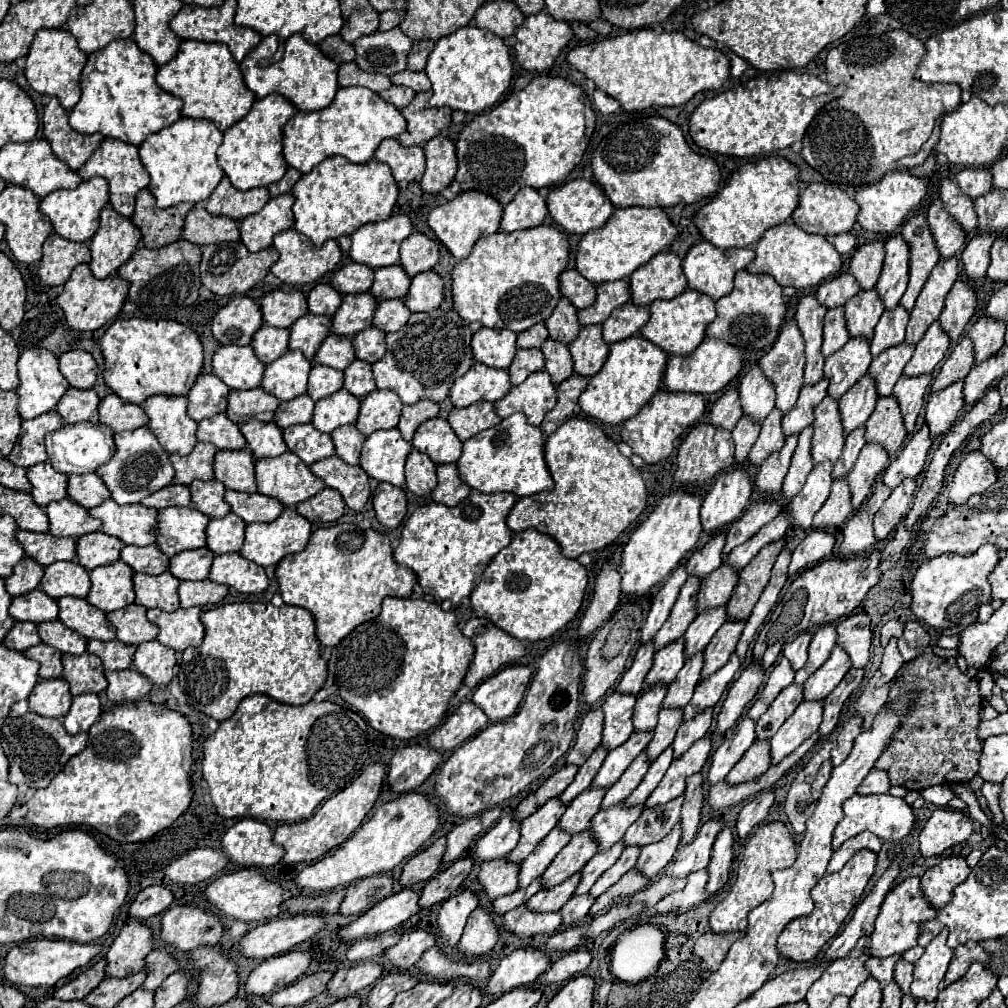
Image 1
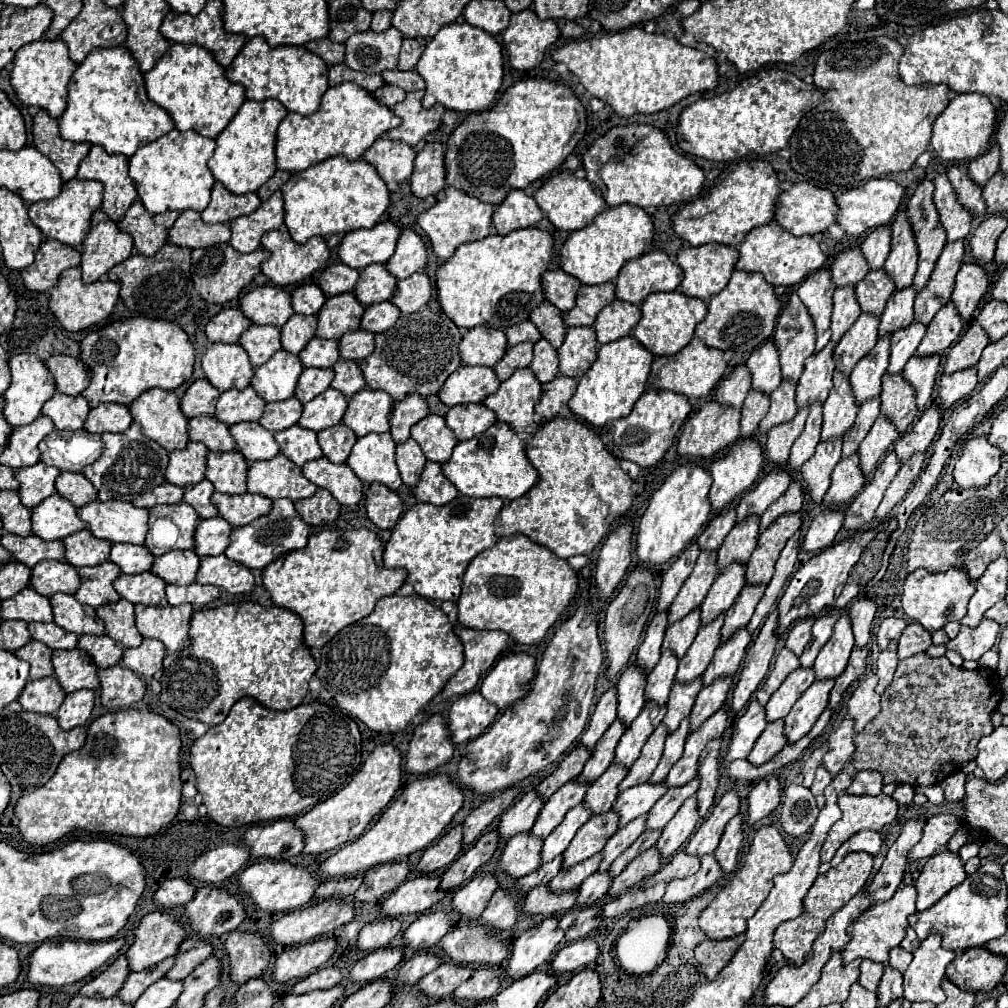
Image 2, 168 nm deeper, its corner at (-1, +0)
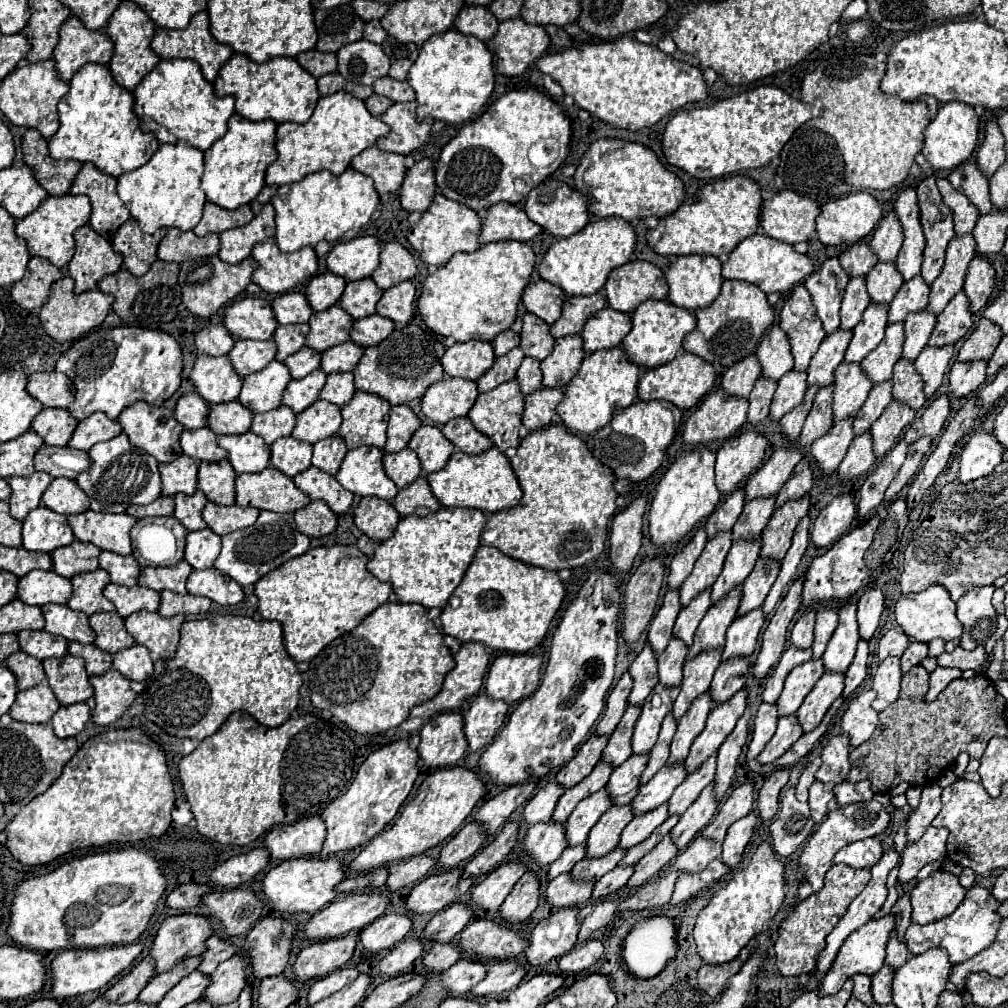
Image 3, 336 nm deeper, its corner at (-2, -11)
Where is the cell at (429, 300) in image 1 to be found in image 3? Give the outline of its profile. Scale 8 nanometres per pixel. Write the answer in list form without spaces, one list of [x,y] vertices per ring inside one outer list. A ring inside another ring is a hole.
[[[400,282],[384,290],[382,298],[376,304],[376,314],[390,318],[392,322],[406,326],[414,314],[416,288],[412,282]]]

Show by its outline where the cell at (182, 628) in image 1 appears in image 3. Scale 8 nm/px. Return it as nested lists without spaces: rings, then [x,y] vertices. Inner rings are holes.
[[[134,612],[124,620],[124,628],[128,634],[134,636],[134,640],[142,646],[146,646],[154,660],[158,658],[172,658],[178,640],[180,640],[180,624],[184,622],[184,616],[164,618],[158,612]]]

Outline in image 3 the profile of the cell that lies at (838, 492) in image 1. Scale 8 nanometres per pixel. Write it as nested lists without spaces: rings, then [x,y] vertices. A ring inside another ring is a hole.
[[[870,432],[854,436],[844,460],[838,466],[838,474],[842,480],[854,480],[860,474],[868,472],[876,462],[874,450],[872,450],[872,436]]]

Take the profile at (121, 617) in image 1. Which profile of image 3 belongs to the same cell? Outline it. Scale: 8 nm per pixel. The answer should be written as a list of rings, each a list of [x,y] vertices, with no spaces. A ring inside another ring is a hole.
[[[118,612],[92,614],[88,620],[92,630],[96,632],[94,644],[104,652],[116,654],[118,650],[134,644],[134,638],[124,630],[124,620],[122,616],[118,616]]]

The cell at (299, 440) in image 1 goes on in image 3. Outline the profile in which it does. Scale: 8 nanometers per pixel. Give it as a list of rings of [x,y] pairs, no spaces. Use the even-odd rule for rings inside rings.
[[[292,436],[278,438],[270,446],[270,462],[274,464],[274,468],[278,468],[290,478],[300,474],[306,466],[310,466],[310,458],[312,458],[312,444],[294,440]]]

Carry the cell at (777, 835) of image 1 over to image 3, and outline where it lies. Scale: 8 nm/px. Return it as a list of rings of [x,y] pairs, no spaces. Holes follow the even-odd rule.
[[[762,842],[754,852],[748,868],[734,874],[734,878],[718,890],[710,902],[700,910],[694,926],[696,952],[706,964],[724,964],[738,956],[738,952],[776,916],[784,902],[784,866],[772,852],[772,846]]]

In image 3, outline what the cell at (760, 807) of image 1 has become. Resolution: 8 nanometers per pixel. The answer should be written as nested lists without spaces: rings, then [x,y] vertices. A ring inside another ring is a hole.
[[[776,770],[772,772],[766,782],[762,784],[760,792],[758,792],[758,812],[762,820],[770,820],[776,816],[778,812],[778,800],[780,800],[780,790],[786,786],[788,782],[788,770]]]

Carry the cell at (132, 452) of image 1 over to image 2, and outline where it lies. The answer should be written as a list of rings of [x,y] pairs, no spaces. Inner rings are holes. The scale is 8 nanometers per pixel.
[[[133,423],[123,433],[103,433],[101,435],[105,443],[103,455],[89,465],[83,475],[97,487],[99,501],[135,501],[139,495],[155,489],[165,481],[165,469],[169,461],[169,451],[163,449],[159,443],[151,441],[141,433],[141,425]]]

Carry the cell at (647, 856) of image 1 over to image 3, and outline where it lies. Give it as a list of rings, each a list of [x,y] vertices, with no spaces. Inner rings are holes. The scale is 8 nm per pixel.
[[[714,782],[708,784],[702,794],[694,800],[694,804],[682,814],[680,822],[672,828],[672,840],[674,844],[682,850],[686,848],[686,844],[690,844],[690,840],[694,840],[698,836],[698,832],[704,830],[704,826],[708,826],[708,822],[714,818],[718,810],[718,800],[714,794]]]

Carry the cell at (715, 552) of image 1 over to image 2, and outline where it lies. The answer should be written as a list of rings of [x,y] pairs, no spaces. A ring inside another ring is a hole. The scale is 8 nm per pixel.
[[[735,507],[723,511],[713,521],[709,521],[709,525],[705,527],[705,531],[697,537],[699,551],[709,551],[709,553],[719,551],[719,547],[725,541],[725,537],[729,535],[729,531],[735,527],[733,525],[733,517],[735,517]]]

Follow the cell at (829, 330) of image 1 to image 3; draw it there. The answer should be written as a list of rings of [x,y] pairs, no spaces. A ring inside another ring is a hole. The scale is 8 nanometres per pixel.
[[[854,276],[844,292],[844,300],[840,308],[840,318],[842,318],[840,328],[852,330],[860,322],[862,312],[866,310],[868,304],[870,304],[870,296],[866,292],[866,276]]]

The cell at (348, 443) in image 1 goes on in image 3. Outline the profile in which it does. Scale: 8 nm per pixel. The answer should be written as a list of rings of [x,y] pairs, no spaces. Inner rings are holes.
[[[330,436],[330,438],[324,438],[320,442],[314,444],[314,454],[312,454],[312,466],[328,472],[328,474],[334,474],[340,464],[342,464],[342,458],[344,454],[348,452],[344,440],[340,436]]]

